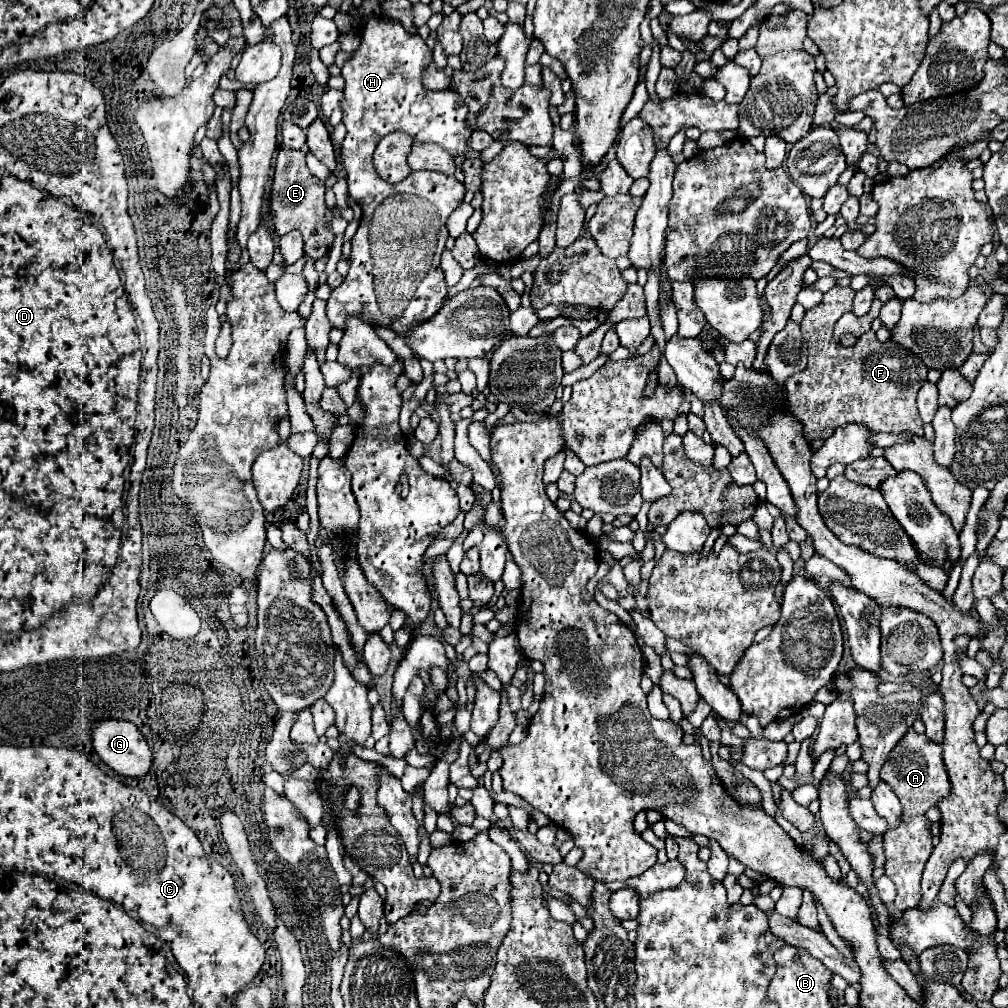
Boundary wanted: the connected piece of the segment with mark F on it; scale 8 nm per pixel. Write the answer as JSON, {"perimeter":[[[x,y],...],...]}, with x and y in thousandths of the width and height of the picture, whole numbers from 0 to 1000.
{"perimeter":[[[827,284],[812,304],[800,308],[794,325],[802,341],[802,365],[780,377],[782,405],[796,419],[802,437],[821,435],[841,419],[855,419],[865,429],[891,431],[901,427],[915,433],[917,421],[909,407],[909,391],[921,371],[917,359],[885,337],[873,339],[866,327],[853,333],[847,343],[827,339],[827,322],[835,312],[844,309],[848,292],[845,286]]]}

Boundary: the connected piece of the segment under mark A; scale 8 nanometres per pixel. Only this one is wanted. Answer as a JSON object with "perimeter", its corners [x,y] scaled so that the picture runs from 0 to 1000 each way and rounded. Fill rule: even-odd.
{"perimeter":[[[903,724],[883,746],[879,758],[873,764],[873,774],[883,778],[895,796],[893,817],[877,827],[877,847],[879,847],[877,861],[879,869],[889,877],[891,887],[887,899],[891,903],[901,903],[911,899],[913,871],[917,865],[917,857],[925,847],[925,827],[921,821],[923,813],[919,812],[919,806],[942,786],[940,766],[935,756],[935,740]]]}

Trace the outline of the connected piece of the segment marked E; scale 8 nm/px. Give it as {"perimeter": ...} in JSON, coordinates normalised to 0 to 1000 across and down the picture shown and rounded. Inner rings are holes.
{"perimeter":[[[276,149],[274,155],[274,169],[272,169],[272,183],[270,183],[270,196],[268,196],[268,208],[272,214],[274,230],[286,232],[288,228],[298,228],[302,236],[302,248],[310,256],[319,256],[327,250],[331,232],[321,222],[321,181],[312,177],[304,165],[304,151],[302,149]]]}

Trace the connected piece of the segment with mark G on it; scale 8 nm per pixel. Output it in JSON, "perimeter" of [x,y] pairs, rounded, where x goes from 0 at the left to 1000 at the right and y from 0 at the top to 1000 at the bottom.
{"perimeter":[[[99,716],[91,724],[97,750],[119,770],[141,772],[151,762],[151,744],[131,716]]]}

